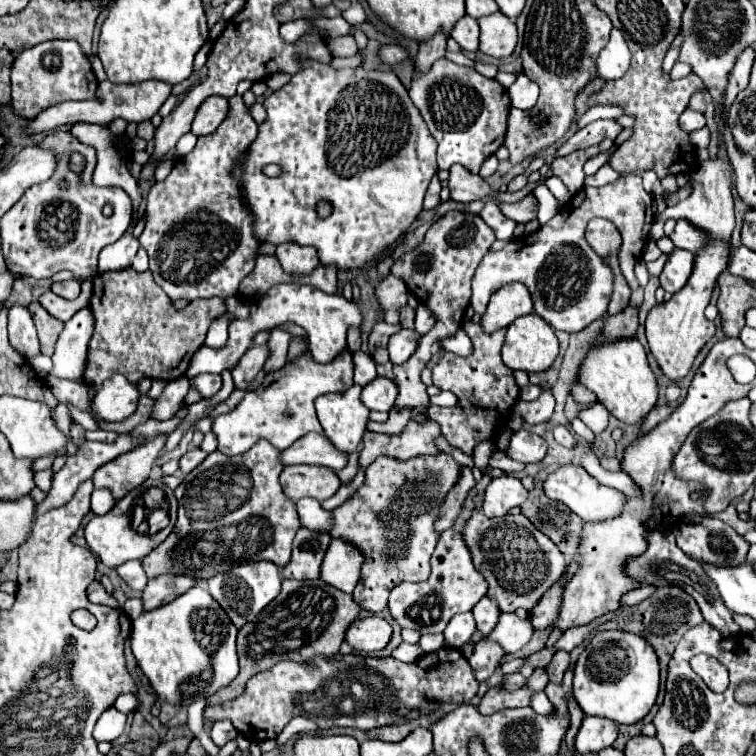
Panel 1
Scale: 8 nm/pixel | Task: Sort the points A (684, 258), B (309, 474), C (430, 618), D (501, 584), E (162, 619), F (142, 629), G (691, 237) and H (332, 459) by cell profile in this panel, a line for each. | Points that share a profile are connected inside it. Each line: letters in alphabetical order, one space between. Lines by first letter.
A
B
C
D
E F
G
H

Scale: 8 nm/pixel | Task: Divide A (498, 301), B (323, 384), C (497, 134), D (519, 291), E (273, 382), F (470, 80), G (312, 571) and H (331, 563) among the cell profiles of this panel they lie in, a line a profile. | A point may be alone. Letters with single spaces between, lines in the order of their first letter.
A D
B E
C F
G
H

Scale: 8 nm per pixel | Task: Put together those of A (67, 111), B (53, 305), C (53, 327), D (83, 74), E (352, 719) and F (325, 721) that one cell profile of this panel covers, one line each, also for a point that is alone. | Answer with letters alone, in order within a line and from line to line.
A
B
C
D
E F

